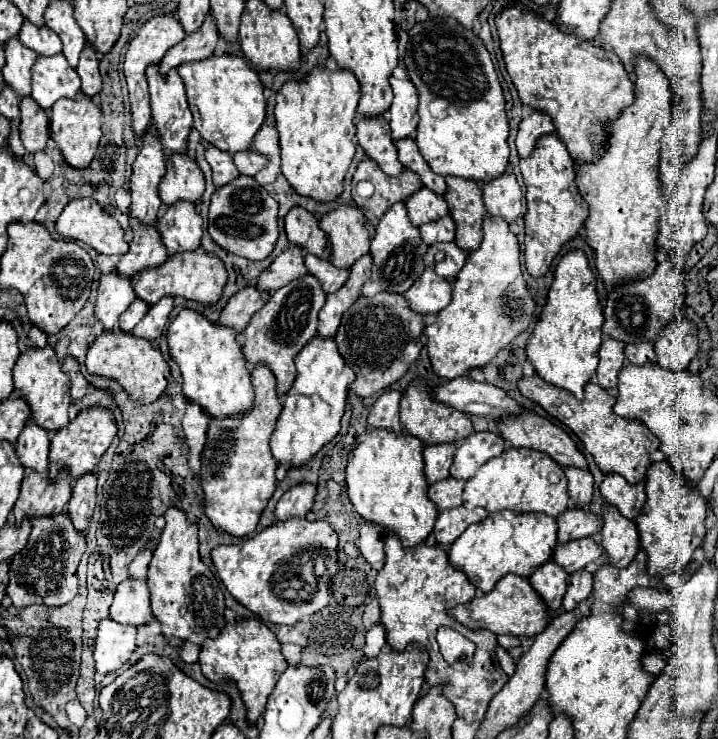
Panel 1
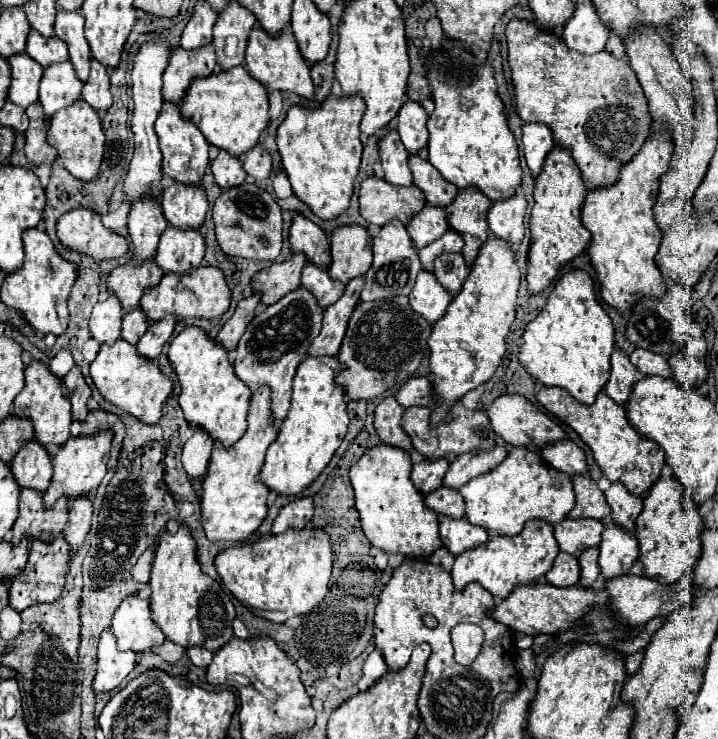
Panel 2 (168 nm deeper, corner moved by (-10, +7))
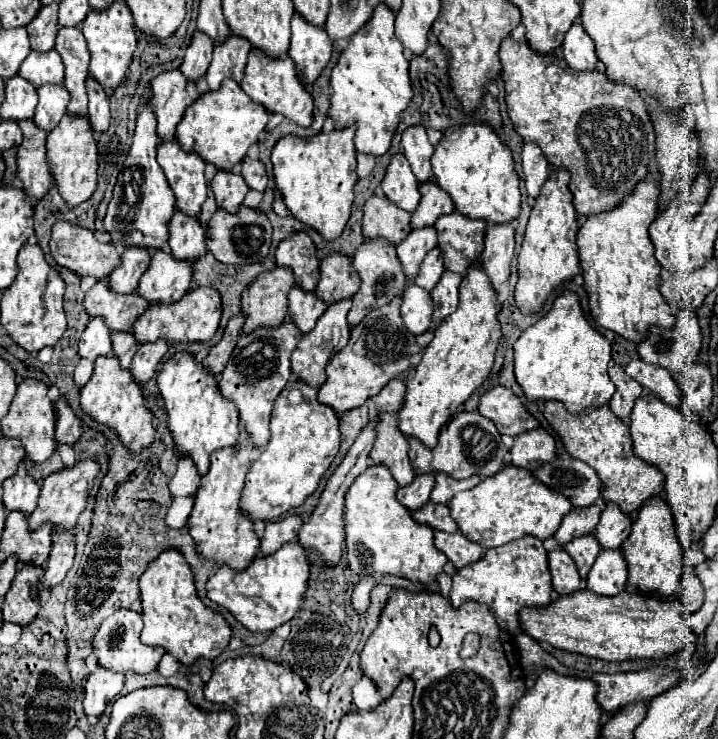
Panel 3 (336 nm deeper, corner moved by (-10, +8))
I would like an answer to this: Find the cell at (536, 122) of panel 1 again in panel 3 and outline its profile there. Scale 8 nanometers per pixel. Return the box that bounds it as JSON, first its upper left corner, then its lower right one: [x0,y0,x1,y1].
[522,142,550,198]

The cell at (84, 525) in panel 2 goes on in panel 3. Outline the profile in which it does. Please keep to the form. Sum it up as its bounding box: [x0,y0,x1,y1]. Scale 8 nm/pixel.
[38,530,74,594]

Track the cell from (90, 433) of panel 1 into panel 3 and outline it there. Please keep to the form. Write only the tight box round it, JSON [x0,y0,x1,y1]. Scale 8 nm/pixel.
[28,460,100,530]

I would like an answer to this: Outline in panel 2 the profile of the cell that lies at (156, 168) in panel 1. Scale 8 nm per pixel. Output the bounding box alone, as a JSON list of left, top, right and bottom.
[128,193,168,261]

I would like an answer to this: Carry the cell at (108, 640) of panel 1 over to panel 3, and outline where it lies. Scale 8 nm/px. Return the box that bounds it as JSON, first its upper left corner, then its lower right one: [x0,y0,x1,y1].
[84,666,124,718]

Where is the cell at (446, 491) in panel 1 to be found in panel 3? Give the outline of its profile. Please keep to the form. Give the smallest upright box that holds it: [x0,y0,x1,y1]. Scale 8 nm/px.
[412,502,458,532]

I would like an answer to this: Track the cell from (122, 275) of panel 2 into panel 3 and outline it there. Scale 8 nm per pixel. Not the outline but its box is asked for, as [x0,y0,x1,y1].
[82,282,146,332]

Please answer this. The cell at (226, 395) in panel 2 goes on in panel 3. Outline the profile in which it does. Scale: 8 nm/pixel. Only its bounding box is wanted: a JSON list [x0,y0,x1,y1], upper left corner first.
[156,352,238,476]

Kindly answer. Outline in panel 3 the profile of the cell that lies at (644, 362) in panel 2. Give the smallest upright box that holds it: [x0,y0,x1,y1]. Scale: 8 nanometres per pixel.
[624,360,682,406]

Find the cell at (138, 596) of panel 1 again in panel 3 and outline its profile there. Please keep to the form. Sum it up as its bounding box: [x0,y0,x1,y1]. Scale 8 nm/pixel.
[92,610,164,674]

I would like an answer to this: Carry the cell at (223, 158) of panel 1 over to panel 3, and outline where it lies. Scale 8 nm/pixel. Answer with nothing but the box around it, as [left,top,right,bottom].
[210,170,248,214]

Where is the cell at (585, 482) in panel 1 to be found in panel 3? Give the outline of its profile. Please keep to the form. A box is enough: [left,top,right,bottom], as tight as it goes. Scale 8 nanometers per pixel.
[510,428,556,470]

